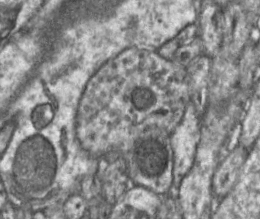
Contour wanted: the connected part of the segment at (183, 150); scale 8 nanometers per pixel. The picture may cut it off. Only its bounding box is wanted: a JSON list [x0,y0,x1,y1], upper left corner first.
[169,103,201,198]

